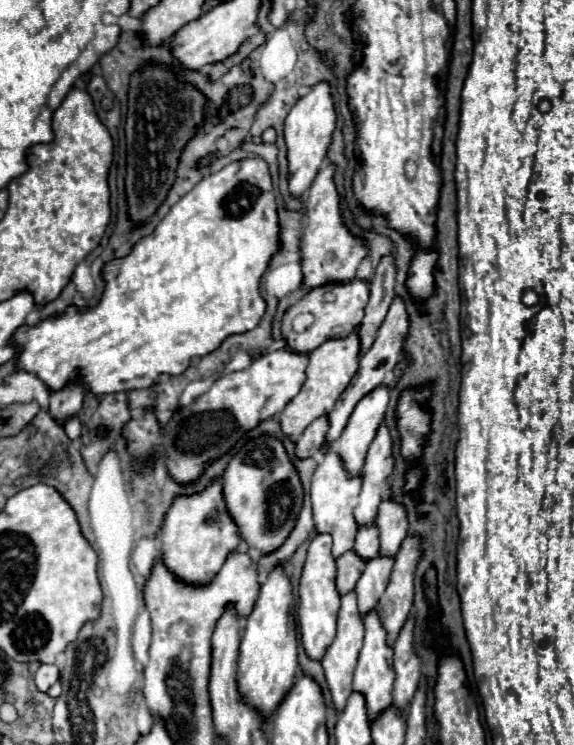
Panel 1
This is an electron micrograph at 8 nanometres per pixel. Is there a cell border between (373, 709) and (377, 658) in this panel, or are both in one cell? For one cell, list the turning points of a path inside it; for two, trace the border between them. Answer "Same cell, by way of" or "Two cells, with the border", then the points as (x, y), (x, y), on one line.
Same cell, by way of (376, 684)

